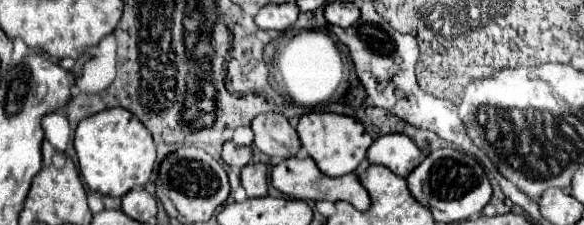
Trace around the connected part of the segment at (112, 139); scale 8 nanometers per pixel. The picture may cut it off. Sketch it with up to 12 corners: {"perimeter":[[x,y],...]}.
{"perimeter":[[125,109],[83,119],[79,169],[121,197],[149,181],[155,145]]}

